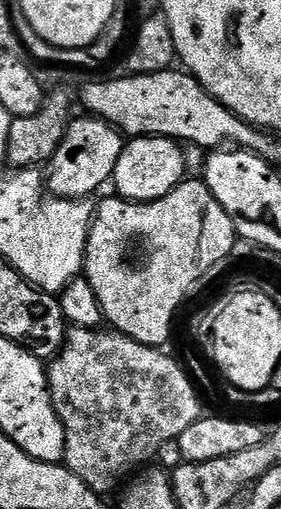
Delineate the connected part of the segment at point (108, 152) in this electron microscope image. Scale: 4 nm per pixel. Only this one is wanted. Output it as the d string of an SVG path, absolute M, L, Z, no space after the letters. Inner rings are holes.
M77 116L69 124L58 151L51 159L52 189L50 185L50 193L53 197L91 198L93 196L91 193L98 192L104 184L107 186L111 182L114 167L118 167L118 155L122 155L126 144L120 130L100 120L99 117L83 116Z

